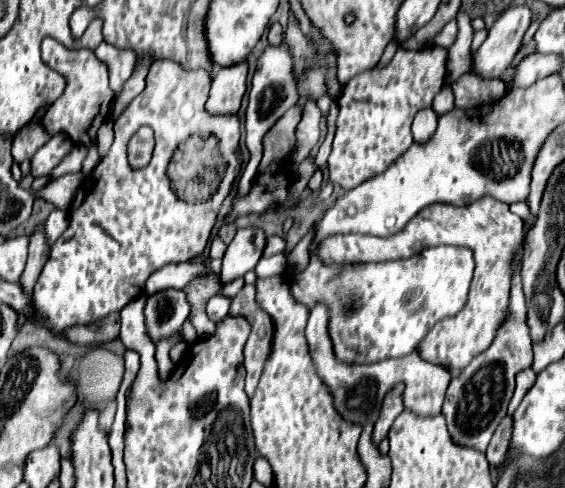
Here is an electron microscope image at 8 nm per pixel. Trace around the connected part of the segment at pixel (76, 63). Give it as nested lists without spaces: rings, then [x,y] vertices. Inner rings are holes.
[[[46,38],[42,40],[42,60],[54,68],[56,72],[66,76],[66,90],[64,94],[46,110],[44,118],[42,118],[42,126],[46,128],[46,132],[50,136],[54,134],[68,134],[70,140],[74,140],[76,144],[84,144],[90,148],[84,166],[82,166],[82,174],[90,174],[100,156],[96,152],[96,130],[100,126],[98,120],[98,112],[102,108],[102,122],[108,116],[108,104],[114,98],[110,86],[108,86],[108,66],[96,58],[96,54],[92,50],[68,50],[64,44],[56,42],[54,38]]]

